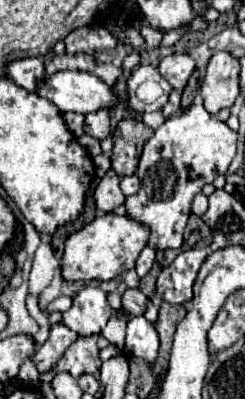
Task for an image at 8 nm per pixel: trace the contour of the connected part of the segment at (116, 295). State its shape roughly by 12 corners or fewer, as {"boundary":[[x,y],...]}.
{"boundary":[[122,282],[108,294],[108,304],[114,312],[122,310],[120,296],[128,286]]}

